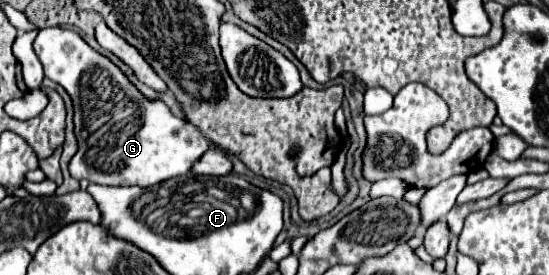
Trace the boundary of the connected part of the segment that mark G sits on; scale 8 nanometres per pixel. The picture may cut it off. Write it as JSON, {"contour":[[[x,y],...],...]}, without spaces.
{"contour":[[[60,26],[44,28],[34,40],[34,52],[44,66],[44,74],[58,82],[72,98],[74,104],[74,134],[78,138],[78,152],[70,162],[70,174],[76,180],[86,178],[88,182],[102,186],[154,186],[168,178],[188,174],[192,164],[210,148],[210,142],[190,122],[176,118],[162,100],[146,100],[128,78],[102,54],[94,52],[74,30]]]}

